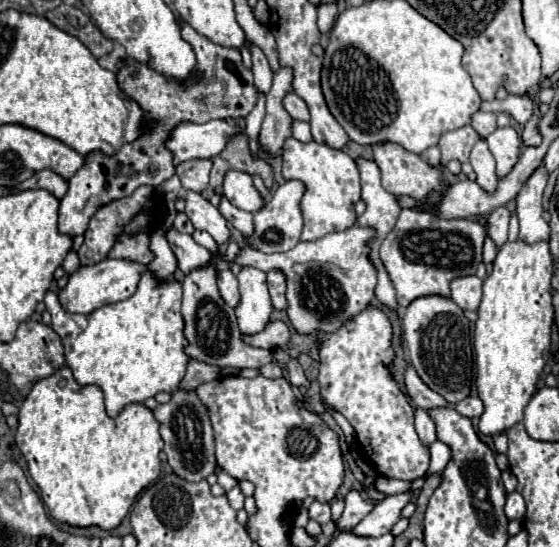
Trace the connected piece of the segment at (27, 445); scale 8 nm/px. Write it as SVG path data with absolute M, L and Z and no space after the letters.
M68 367L58 369L32 387L30 395L20 407L16 433L16 445L28 463L28 473L38 485L44 505L56 521L70 527L84 529L96 525L104 531L116 529L136 497L160 475L158 455L164 447L164 441L158 433L158 421L154 419L152 411L140 403L132 403L124 407L116 419L108 417L100 387L78 385Z

